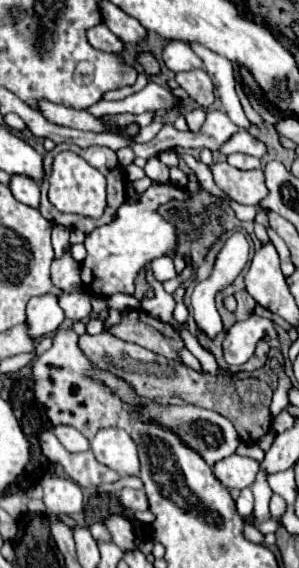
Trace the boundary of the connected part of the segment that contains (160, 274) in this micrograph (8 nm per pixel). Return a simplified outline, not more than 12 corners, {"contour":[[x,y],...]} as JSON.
{"contour":[[158,257],[150,263],[158,281],[176,277],[170,257]]}

